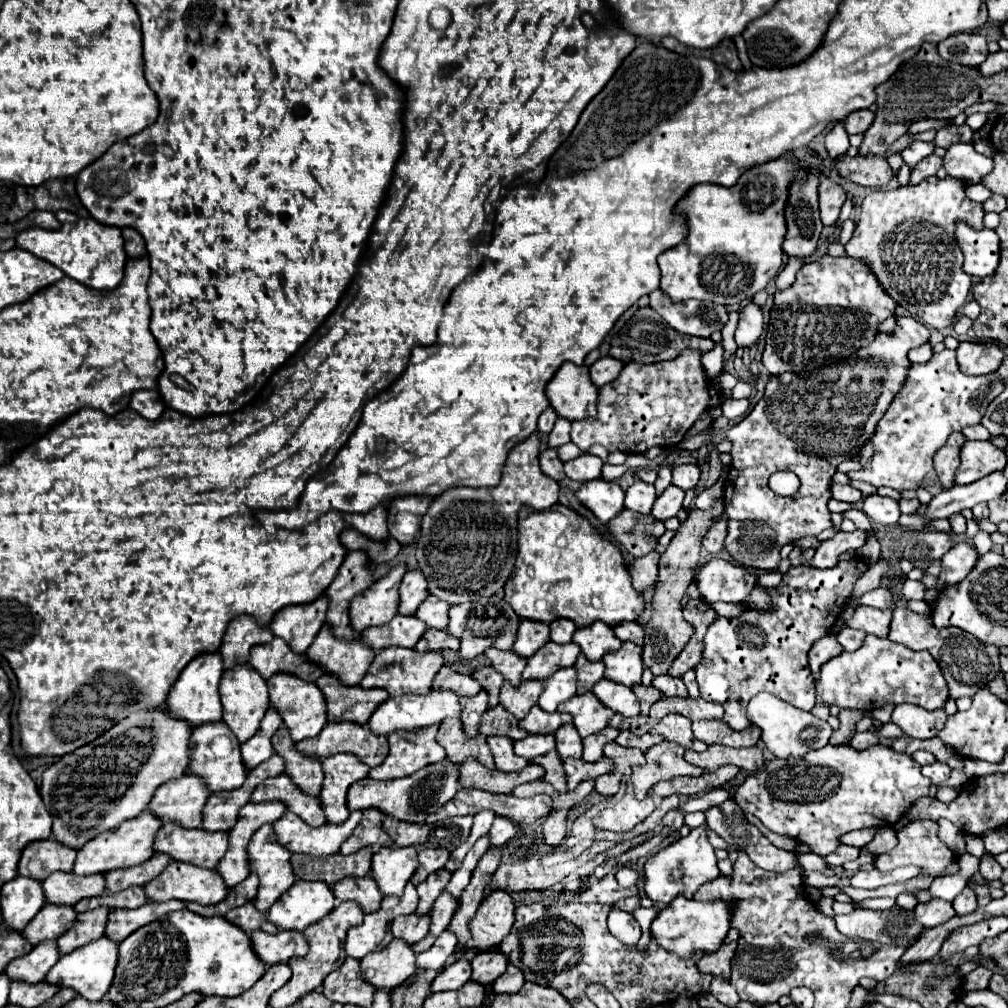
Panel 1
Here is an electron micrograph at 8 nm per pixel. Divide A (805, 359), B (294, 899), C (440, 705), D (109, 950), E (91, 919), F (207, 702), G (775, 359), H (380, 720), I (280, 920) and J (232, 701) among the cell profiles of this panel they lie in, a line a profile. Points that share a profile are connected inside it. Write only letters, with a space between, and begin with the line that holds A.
A G
B I
C H
D
E
F
J

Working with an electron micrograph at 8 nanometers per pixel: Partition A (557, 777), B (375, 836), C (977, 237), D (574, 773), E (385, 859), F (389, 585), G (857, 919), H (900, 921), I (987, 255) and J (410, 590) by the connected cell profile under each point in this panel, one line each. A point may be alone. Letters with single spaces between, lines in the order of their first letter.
A
B
C I
D
E
F
G H
J

